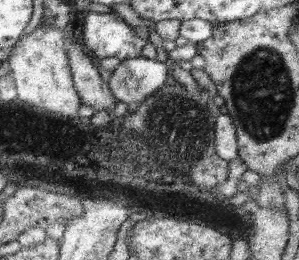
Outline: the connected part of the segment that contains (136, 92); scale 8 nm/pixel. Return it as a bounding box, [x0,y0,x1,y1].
[109,57,171,102]

